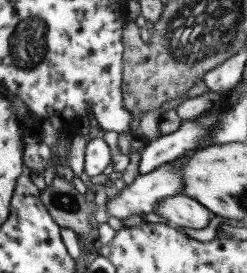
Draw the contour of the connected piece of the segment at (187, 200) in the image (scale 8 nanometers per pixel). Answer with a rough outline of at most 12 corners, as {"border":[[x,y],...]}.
{"border":[[186,194],[162,199],[155,213],[174,226],[208,227],[208,208]]}

